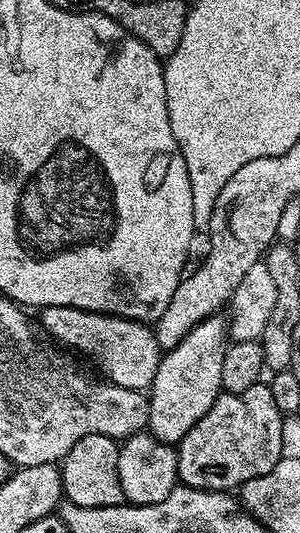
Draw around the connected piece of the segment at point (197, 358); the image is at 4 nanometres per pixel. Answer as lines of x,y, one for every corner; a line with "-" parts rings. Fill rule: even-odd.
214,316
203,320
195,328
191,328
191,332
187,336
183,336
183,340
179,340
179,344
175,344
175,348
164,351
159,368
155,372
153,385
147,391
149,399
147,430
160,442
180,443
181,437
187,432
191,432
191,428
199,420
203,420
203,416
209,411
211,404
215,404
217,395
222,393
221,373
223,372
223,356
227,345
226,334
226,319
221,316

